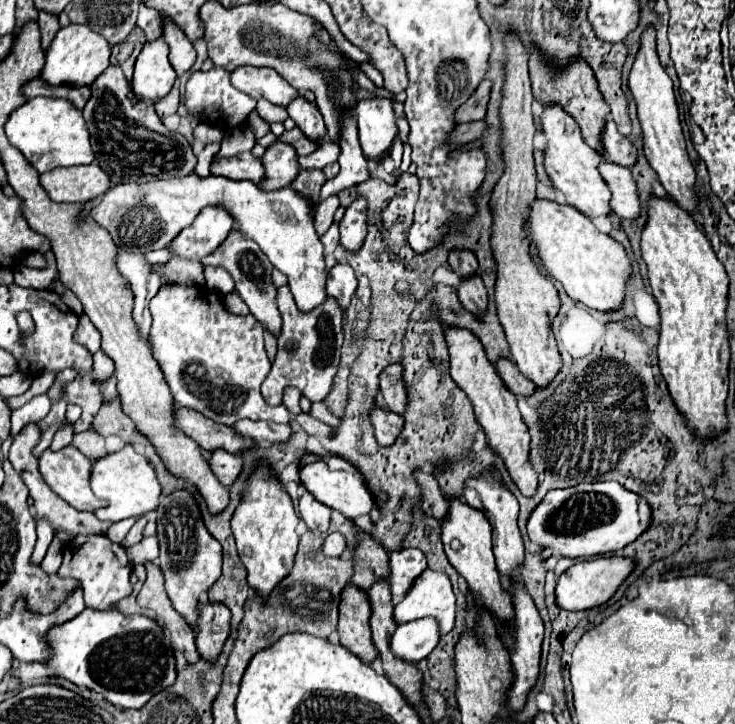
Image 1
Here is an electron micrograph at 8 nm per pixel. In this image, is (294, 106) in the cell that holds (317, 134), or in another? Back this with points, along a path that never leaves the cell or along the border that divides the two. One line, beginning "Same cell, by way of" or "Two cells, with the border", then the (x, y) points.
Same cell, by way of (312, 132), (310, 119)

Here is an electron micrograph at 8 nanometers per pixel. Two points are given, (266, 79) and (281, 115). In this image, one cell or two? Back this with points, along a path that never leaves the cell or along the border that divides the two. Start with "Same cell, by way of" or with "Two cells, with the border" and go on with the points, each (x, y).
Two cells, with the border (257, 101), (265, 99), (269, 100), (269, 102), (272, 102), (273, 104), (278, 104), (287, 107)

